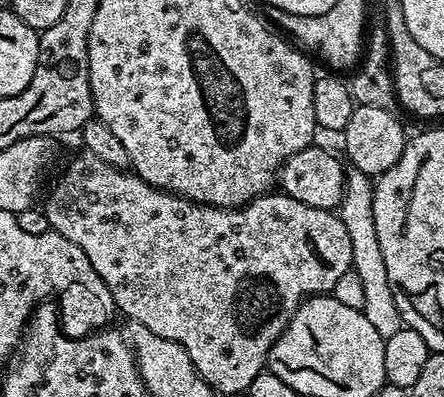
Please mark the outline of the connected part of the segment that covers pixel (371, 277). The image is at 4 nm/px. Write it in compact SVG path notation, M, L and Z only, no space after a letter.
M360 169L346 170L347 182L343 188L343 198L338 207L341 223L349 231L349 243L353 243L353 259L351 268L361 275L361 287L365 290L365 307L363 314L369 323L373 323L377 335L383 338L397 335L404 329L403 316L397 311L397 303L393 303L393 291L389 287L389 274L385 271L385 258L381 256L381 243L377 243L377 227L373 223L373 195L375 187L372 178Z

